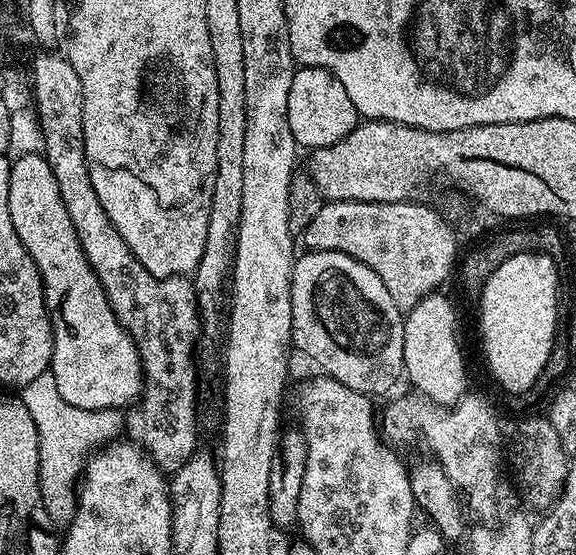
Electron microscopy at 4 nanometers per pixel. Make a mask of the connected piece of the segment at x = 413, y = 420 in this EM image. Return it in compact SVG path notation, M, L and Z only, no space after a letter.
M473 393L465 394L453 407L439 407L425 395L411 394L398 396L382 411L383 438L397 445L412 443L416 435L421 435L433 451L429 452L442 465L445 477L462 492L466 503L468 498L467 506L480 515L494 510L496 486L500 483L500 423L491 405Z

